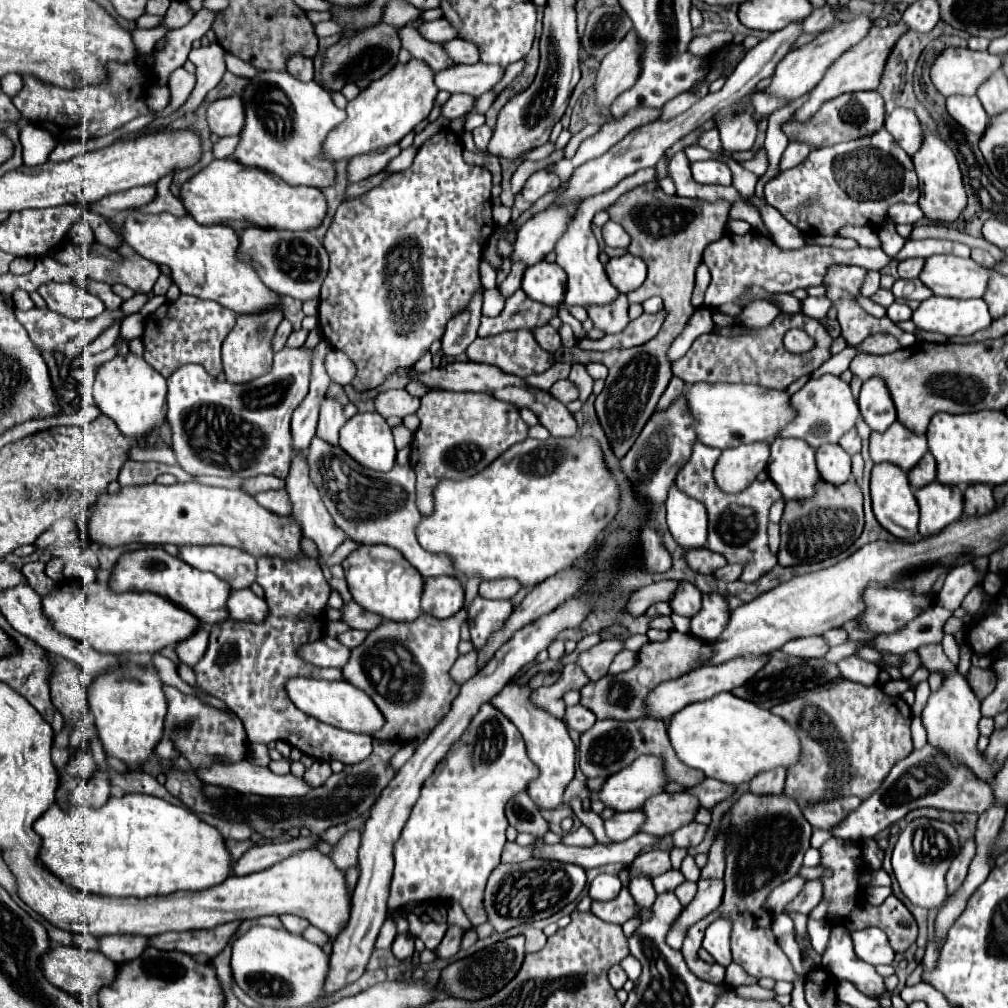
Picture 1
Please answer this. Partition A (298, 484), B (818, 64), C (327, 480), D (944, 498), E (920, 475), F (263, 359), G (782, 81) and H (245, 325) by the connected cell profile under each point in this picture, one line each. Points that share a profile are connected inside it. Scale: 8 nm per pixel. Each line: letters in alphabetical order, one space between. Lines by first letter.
A
B G
C
D
E
F H

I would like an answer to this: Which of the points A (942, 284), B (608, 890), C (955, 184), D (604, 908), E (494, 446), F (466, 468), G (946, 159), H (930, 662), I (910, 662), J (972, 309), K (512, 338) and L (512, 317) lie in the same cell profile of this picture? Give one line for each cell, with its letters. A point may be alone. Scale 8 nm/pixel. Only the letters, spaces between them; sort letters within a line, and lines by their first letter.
A
B
C G
D
E F
H
I
J
K
L

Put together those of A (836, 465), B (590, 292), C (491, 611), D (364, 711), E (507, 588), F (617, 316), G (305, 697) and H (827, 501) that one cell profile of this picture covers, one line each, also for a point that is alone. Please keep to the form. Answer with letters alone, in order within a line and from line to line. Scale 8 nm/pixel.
A
B
C
D G
E
F
H

